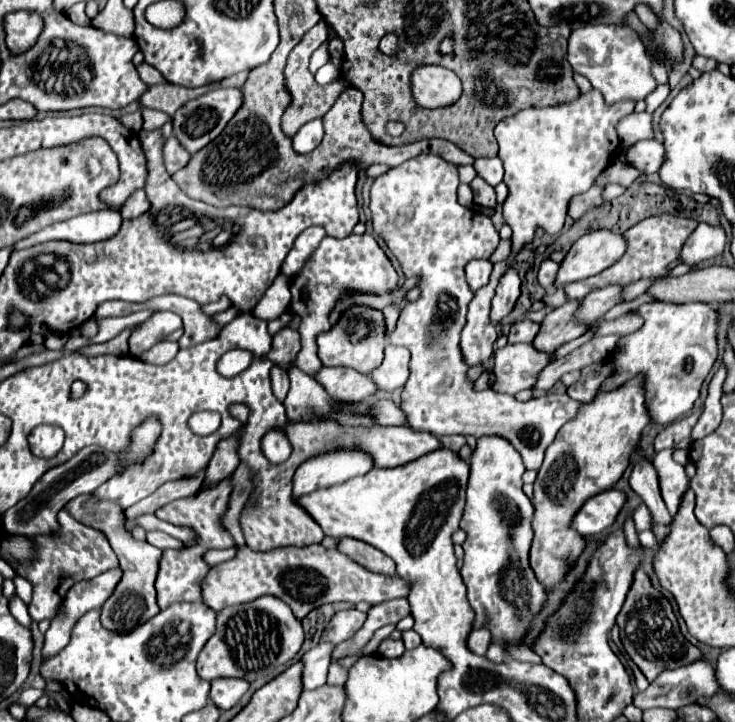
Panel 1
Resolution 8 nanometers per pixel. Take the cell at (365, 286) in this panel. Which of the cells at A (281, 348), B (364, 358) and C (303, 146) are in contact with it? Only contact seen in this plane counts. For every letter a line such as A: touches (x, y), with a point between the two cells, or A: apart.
A: touches (300, 347)
B: touches (317, 346)
C: apart

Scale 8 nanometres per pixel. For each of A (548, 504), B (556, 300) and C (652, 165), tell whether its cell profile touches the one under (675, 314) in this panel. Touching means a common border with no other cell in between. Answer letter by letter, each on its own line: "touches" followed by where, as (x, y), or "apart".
A: touches (643, 392)
B: apart
C: apart

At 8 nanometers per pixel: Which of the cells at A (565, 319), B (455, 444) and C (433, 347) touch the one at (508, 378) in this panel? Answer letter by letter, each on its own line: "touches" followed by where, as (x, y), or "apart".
A: touches (540, 350)
B: apart
C: touches (502, 392)

